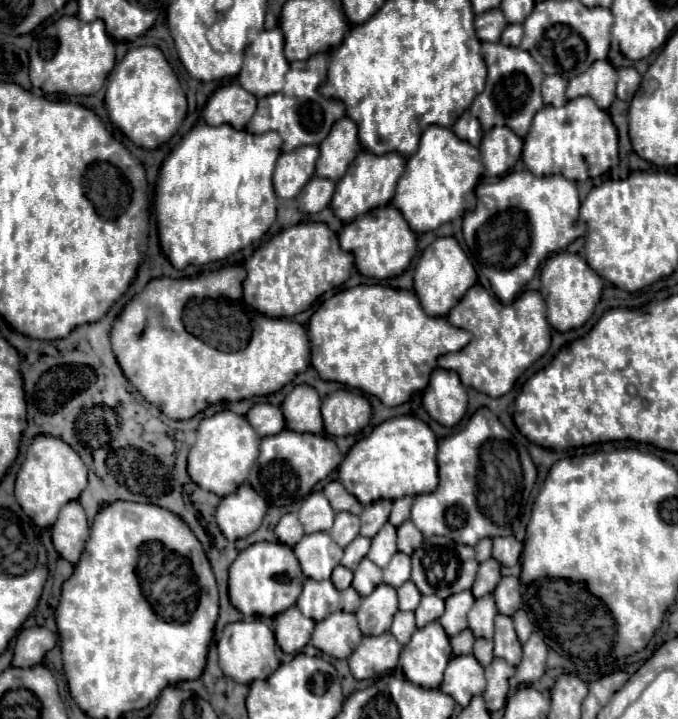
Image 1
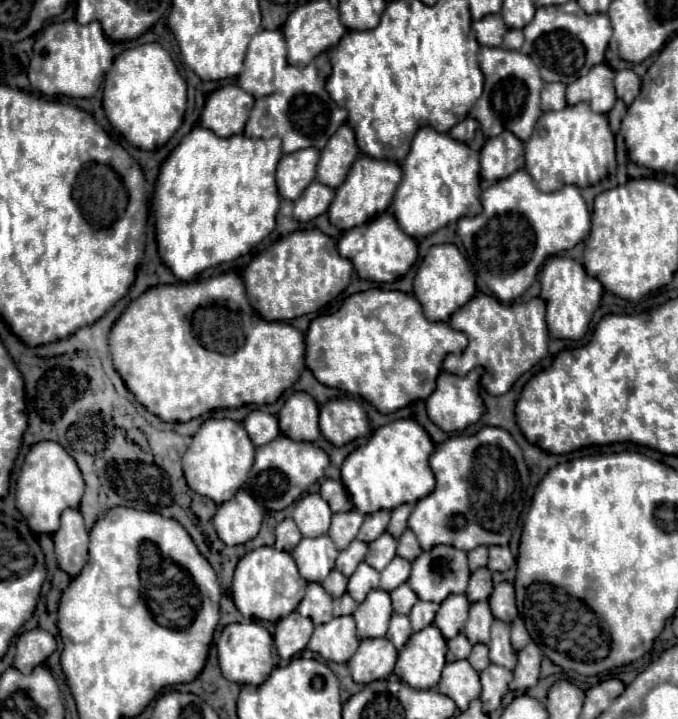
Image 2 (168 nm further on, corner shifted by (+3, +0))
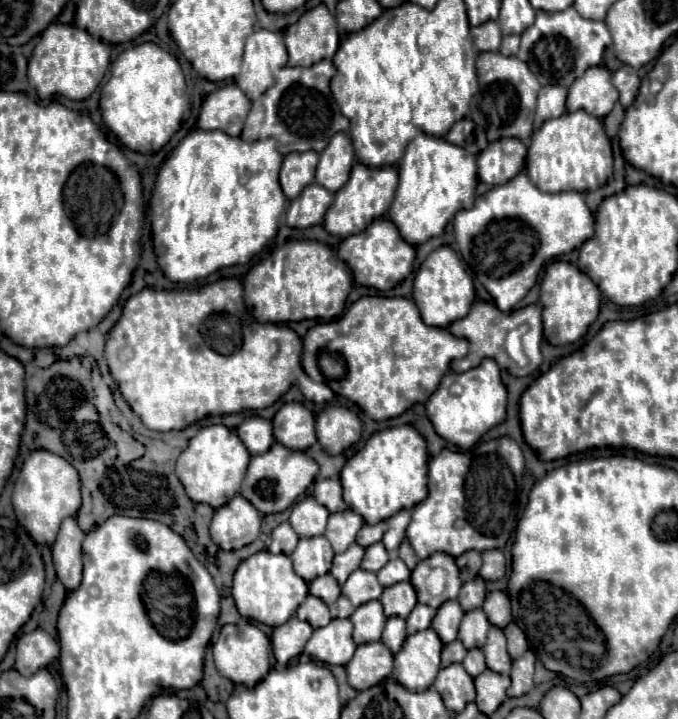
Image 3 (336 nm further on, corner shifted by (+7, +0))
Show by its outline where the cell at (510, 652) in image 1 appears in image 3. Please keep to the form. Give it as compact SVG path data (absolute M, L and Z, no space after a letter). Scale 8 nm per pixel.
M499 627L489 629L489 639L487 639L487 645L483 647L483 653L485 653L485 661L487 661L489 669L493 669L501 675L509 675L511 657L507 653L503 629L499 629Z

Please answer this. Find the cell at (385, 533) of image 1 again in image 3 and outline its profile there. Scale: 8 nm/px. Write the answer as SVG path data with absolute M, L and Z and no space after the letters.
M373 543L373 547L365 549L365 557L363 557L361 567L365 571L377 573L381 567L385 567L387 561L389 561L389 551L385 549L385 545L383 543Z

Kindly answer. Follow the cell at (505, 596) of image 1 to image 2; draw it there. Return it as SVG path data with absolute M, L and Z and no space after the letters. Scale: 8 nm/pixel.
M499 583L495 585L491 597L489 597L491 611L495 619L501 619L505 623L511 623L517 617L517 607L515 607L515 591L511 583Z

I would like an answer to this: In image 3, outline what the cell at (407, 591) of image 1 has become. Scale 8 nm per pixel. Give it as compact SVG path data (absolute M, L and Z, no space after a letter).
M401 581L393 587L385 587L379 601L383 603L383 609L385 609L387 617L397 615L397 617L403 617L403 619L417 605L417 597L415 597L415 591L413 591L409 581Z

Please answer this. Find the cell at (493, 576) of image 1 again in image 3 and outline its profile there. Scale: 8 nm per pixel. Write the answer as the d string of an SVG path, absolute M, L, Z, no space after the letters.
M477 575L475 579L471 579L469 583L465 583L461 587L461 595L459 595L459 603L465 611L471 611L473 607L481 607L483 599L485 599L485 581Z

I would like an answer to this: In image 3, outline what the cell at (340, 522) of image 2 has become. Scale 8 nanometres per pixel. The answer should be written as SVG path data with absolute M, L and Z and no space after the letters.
M345 509L341 513L331 513L325 529L325 537L329 539L333 551L335 553L345 551L355 541L355 535L363 527L363 523L365 523L363 517L351 509Z

